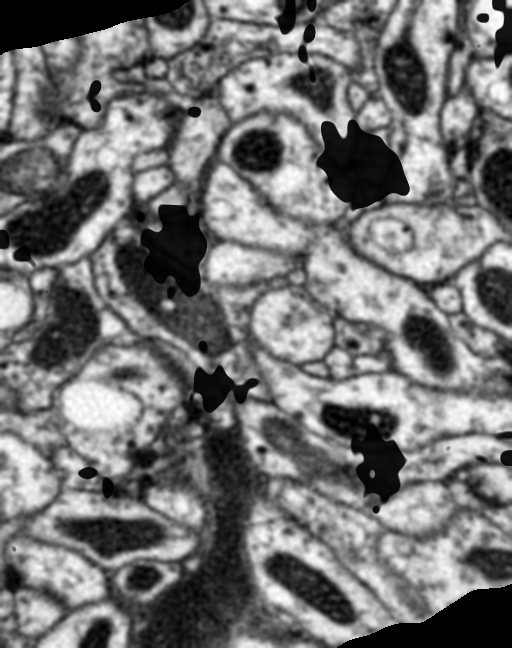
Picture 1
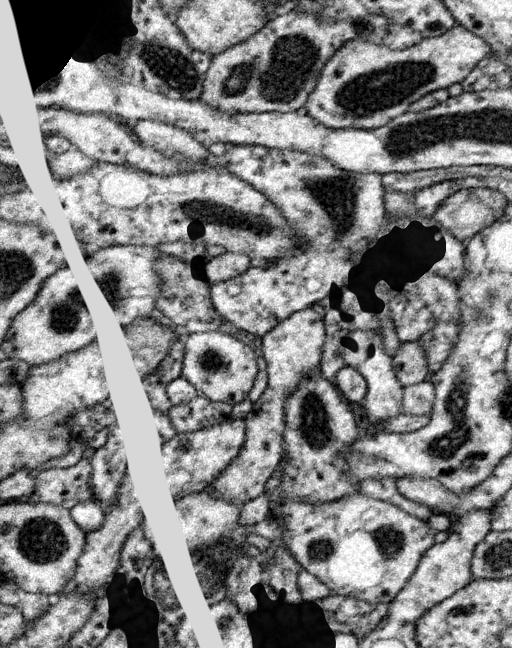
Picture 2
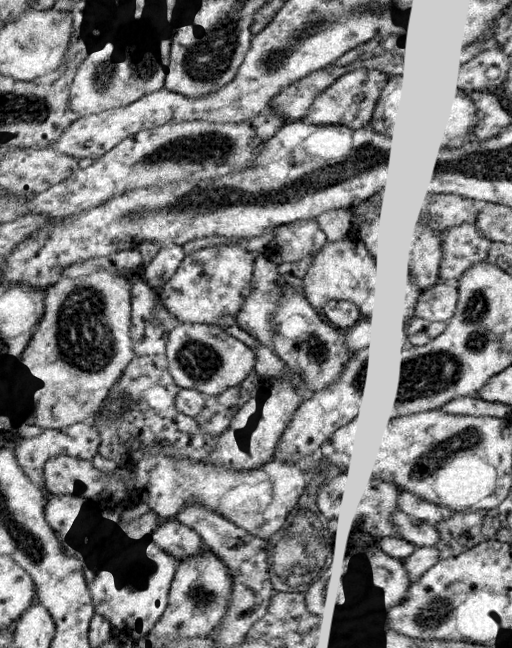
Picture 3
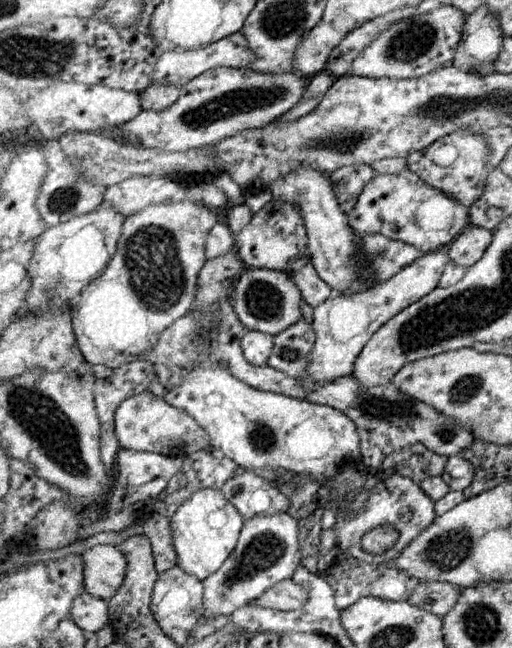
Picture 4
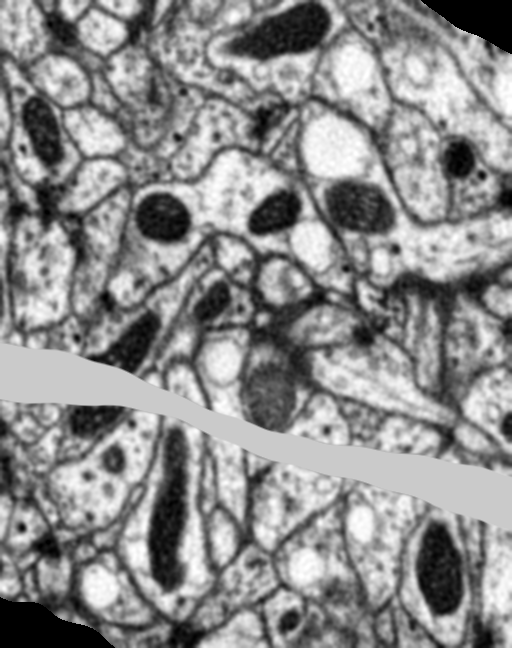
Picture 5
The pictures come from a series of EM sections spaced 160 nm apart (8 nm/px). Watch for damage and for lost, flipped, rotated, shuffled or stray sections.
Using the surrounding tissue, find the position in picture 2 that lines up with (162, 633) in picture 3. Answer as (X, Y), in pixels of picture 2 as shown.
(39, 606)

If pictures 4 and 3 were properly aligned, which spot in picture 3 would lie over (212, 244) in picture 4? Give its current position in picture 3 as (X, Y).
(140, 302)

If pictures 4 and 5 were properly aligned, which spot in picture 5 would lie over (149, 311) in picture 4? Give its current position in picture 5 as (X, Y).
(323, 178)

